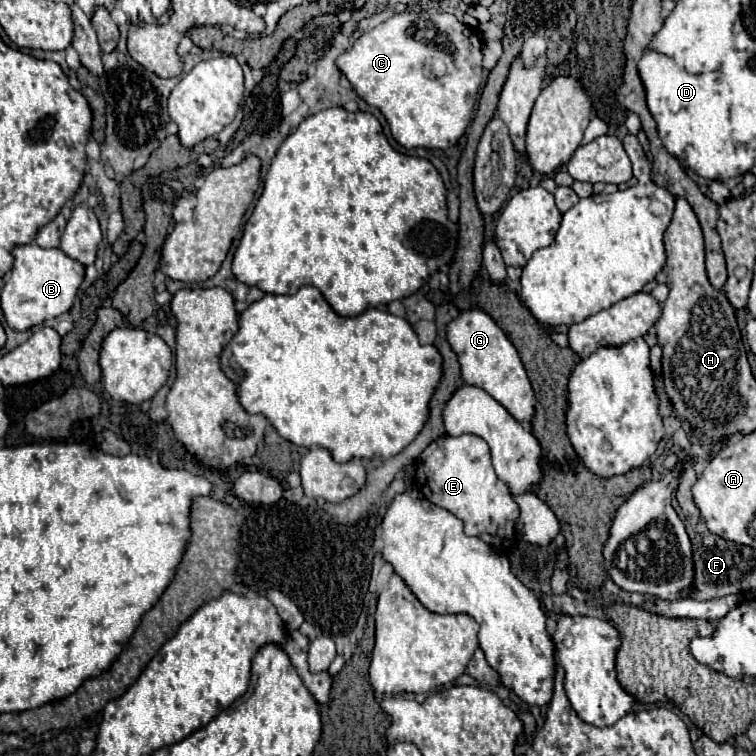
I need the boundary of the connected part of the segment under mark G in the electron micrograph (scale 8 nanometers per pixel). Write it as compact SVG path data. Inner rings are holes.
M482 309L462 311L456 319L448 323L446 337L454 353L458 355L464 383L478 385L490 393L498 403L502 403L516 421L530 421L534 415L534 391L526 377L524 365L504 335L504 331L494 323L494 319Z

